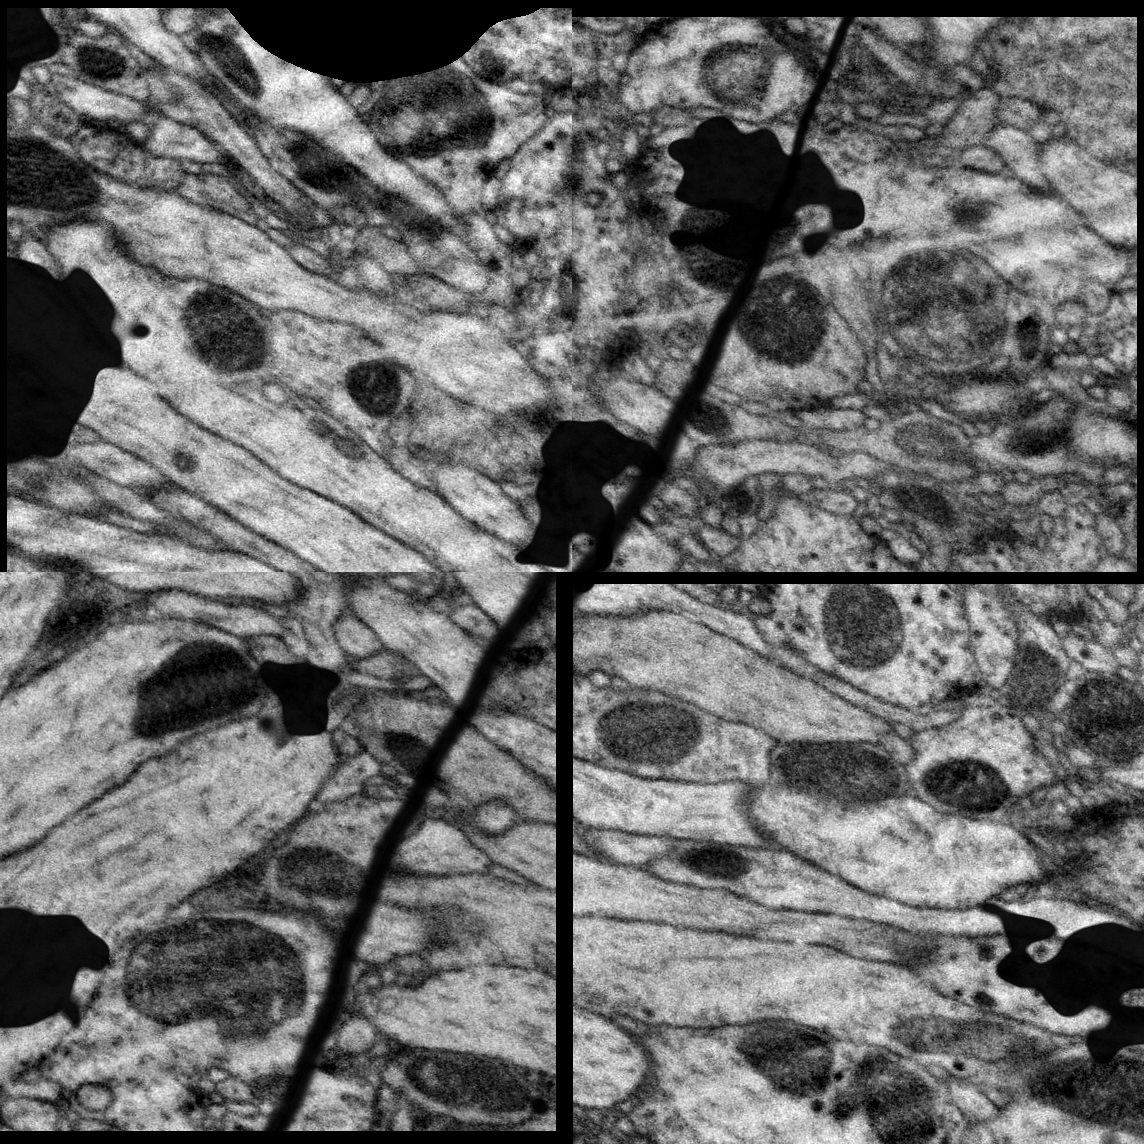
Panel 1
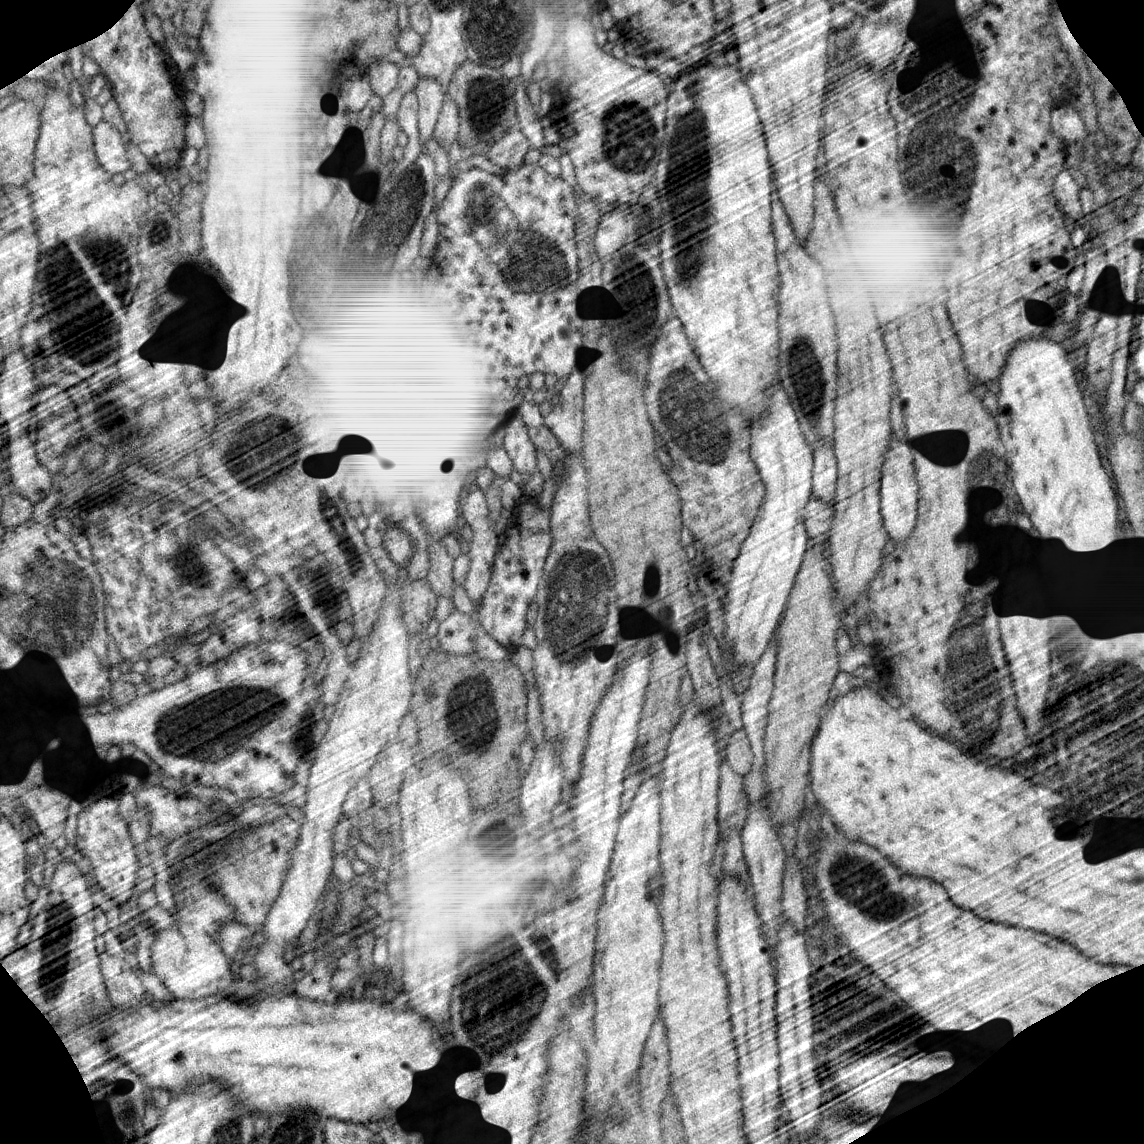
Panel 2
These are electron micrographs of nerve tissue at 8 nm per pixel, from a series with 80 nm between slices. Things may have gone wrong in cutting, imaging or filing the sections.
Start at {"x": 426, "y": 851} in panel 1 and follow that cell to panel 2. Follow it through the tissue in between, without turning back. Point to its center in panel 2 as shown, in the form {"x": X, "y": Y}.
{"x": 900, "y": 492}

